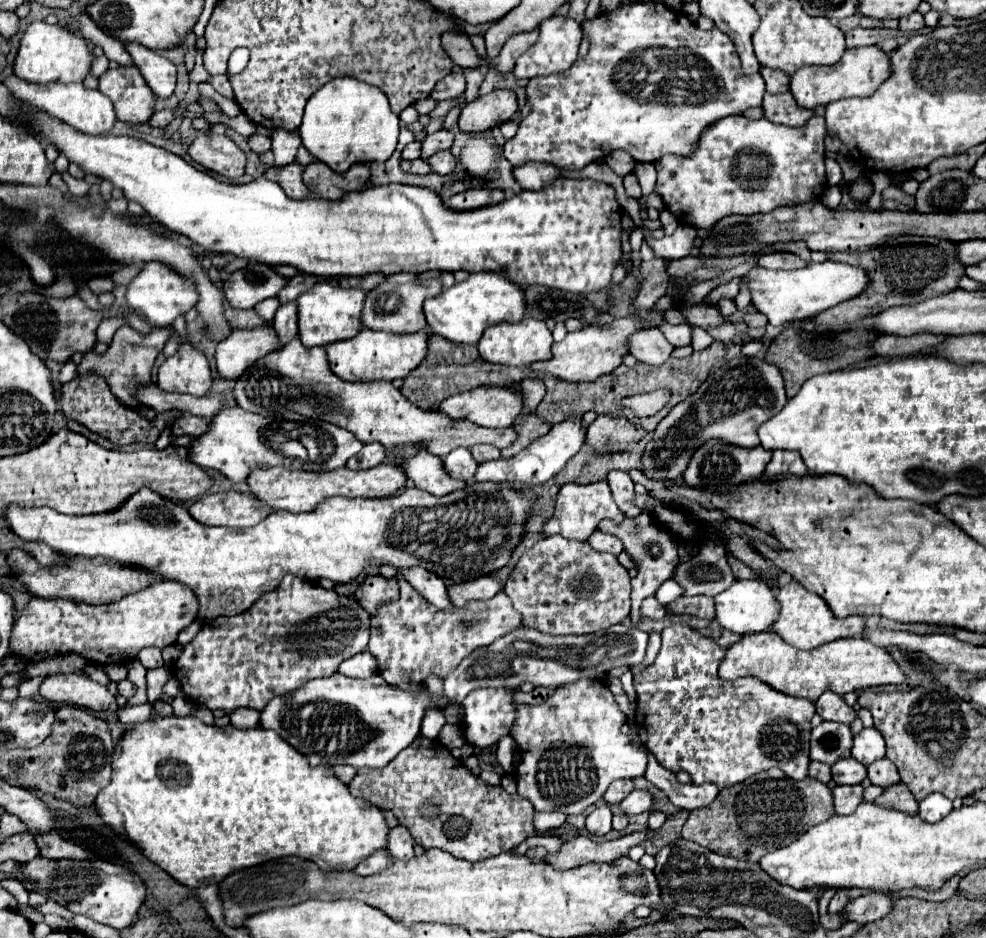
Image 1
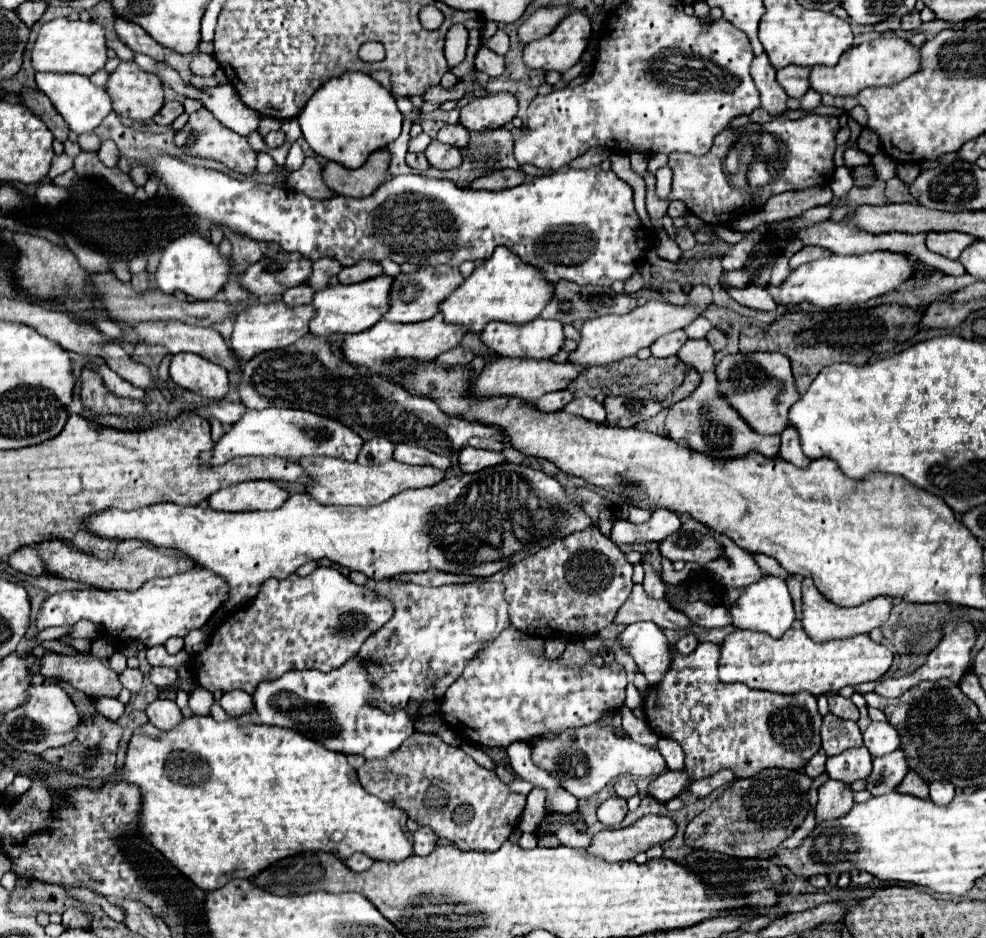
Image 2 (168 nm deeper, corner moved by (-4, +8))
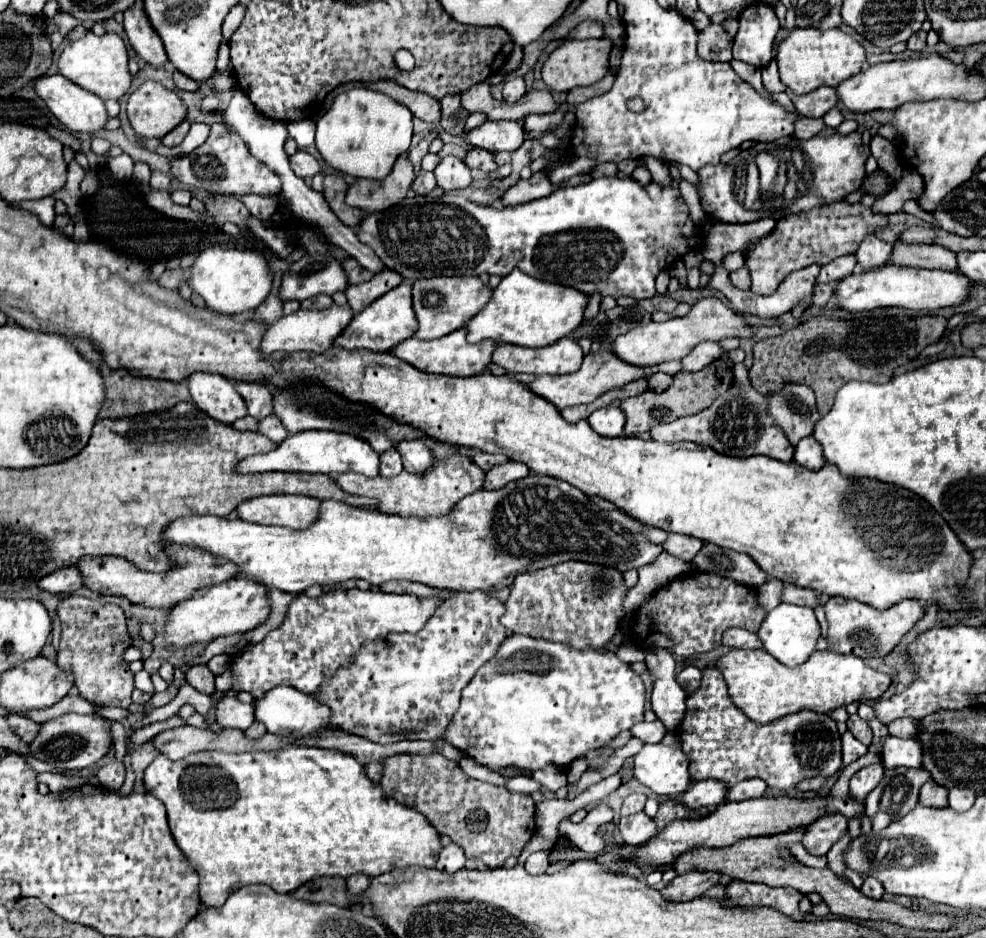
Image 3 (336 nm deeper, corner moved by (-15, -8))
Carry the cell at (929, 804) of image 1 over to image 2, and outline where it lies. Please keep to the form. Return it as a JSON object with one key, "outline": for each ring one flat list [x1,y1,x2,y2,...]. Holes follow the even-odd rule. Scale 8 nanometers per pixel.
{"outline":[[930,782,930,800,934,804,948,804,954,798,954,786,950,782]]}

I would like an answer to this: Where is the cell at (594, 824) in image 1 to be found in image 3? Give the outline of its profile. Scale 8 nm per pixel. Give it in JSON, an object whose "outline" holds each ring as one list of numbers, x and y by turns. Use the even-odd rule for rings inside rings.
{"outline":[[645,812,621,816,619,832,625,844,641,844,655,834,655,822,649,816,645,816]]}

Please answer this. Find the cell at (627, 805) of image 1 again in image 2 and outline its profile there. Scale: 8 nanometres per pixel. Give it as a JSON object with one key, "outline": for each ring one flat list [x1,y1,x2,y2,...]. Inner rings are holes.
{"outline":[[666,770,656,780,652,780,652,784,648,786,648,794,652,794,660,802,668,802,668,800,680,796,688,788,688,780,690,780,690,776,684,770,676,770,676,772]]}

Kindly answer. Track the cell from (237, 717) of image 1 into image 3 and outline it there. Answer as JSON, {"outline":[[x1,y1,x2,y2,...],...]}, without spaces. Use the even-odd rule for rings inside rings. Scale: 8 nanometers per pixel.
{"outline":[[225,696,217,704,217,724,223,728,239,728,247,730,255,722,255,710,253,704,243,704,237,698]]}

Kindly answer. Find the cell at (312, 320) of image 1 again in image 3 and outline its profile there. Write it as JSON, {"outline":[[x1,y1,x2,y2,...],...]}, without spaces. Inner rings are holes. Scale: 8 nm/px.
{"outline":[[399,284,399,288,383,294,379,300,369,304,363,312,353,314,353,320,347,324,347,328,335,338,335,346,341,348,365,348,371,352,387,352,391,346,399,344,401,340,409,338,415,332,415,314,411,308,411,284]]}

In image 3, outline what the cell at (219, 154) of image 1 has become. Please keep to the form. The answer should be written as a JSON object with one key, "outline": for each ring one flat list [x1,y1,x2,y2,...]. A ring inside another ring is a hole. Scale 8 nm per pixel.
{"outline":[[213,124,211,134,187,156,179,156,171,160,171,170,175,178,179,178,183,184,207,190,207,192,221,192,221,194,233,194,233,196,245,196,245,194,261,194,271,196,279,194,279,176,275,176,263,162,255,160,249,152,243,140,229,132,225,124]]}

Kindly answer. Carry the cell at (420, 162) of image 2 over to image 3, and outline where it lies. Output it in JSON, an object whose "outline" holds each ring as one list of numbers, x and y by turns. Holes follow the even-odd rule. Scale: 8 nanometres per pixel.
{"outline":[[421,170,421,172,417,174,415,182,413,182,413,188,415,188,417,194,429,194,435,186,437,186,435,174,433,174,433,172,425,172,425,170]]}

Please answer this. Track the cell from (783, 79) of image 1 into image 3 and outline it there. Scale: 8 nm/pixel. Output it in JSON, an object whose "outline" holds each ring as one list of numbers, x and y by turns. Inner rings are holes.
{"outline":[[821,86,809,94,803,94,803,96,797,96,791,90,787,90,787,96,795,104,797,112,807,118,823,118,825,112,829,112,837,104,835,90,827,88,827,86]]}

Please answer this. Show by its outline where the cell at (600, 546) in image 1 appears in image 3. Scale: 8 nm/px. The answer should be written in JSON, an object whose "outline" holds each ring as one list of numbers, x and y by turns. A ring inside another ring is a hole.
{"outline":[[669,534,661,546,663,546,663,552,677,556,683,562,691,562,695,552,699,552,699,548,703,546,703,542,691,536,683,536,683,534]]}

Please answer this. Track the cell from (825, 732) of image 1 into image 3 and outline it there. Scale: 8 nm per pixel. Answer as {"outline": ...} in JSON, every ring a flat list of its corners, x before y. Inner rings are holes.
{"outline":[[849,730,841,736,841,744,843,744,843,766,849,766,851,762,867,754,867,746,861,744]]}

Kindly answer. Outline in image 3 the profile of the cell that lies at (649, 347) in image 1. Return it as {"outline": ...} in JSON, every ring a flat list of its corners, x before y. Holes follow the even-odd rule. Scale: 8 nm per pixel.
{"outline":[[701,342,697,344,685,358,681,358,681,372,699,372,707,364,715,362,723,350,719,348,717,342]]}

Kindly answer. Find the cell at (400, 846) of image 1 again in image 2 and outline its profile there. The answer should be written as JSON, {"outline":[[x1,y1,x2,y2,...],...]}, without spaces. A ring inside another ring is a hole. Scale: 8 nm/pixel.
{"outline":[[420,826,414,832,414,854,428,856,438,846,438,836,432,832,430,826]]}

